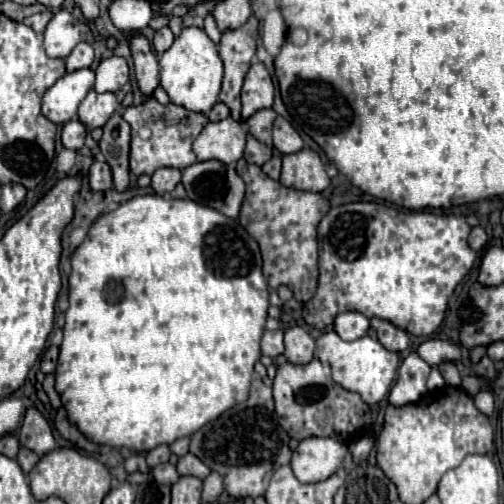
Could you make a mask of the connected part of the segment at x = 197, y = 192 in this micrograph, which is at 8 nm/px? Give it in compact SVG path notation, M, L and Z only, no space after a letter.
M218 160L196 162L182 170L182 184L190 200L214 208L228 218L238 218L246 186L234 166Z

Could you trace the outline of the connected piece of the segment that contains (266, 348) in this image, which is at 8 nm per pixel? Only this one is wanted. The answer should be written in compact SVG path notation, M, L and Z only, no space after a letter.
M274 330L274 332L264 332L262 336L262 354L276 358L278 354L284 352L284 332Z

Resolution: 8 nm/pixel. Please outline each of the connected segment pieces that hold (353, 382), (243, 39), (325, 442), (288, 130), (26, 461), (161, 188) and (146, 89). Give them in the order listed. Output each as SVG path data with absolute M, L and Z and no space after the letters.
M334 330L324 332L316 340L316 356L320 362L328 362L332 368L332 378L350 392L360 394L366 404L378 404L390 390L396 370L398 370L398 354L388 352L376 338L362 336L358 340L342 340Z
M250 16L240 30L226 32L218 48L220 58L224 62L224 80L218 98L230 108L232 118L238 122L242 122L240 116L242 80L256 54L256 40L258 40L258 18Z
M308 438L298 444L298 448L292 454L292 472L302 484L322 482L332 472L336 472L344 458L348 454L348 448L344 442L334 438Z
M278 116L274 120L274 148L280 154L294 154L298 150L302 150L302 138L300 134L290 126L290 122L286 122L282 116Z
M20 448L20 452L18 452L18 464L20 464L24 474L28 474L36 466L36 462L38 462L38 454L36 452L32 452L28 448Z
M158 168L152 174L152 188L158 196L172 192L178 182L180 182L180 170L178 168Z
M136 34L130 40L130 50L134 58L134 72L136 72L138 88L142 94L152 96L158 86L158 58L142 34Z

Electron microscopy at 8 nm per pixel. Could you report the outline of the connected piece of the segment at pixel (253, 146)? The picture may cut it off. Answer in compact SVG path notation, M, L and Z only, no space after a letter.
M248 134L248 138L246 138L244 158L246 158L246 162L258 164L258 166L262 166L266 162L266 146L260 144L252 134Z

